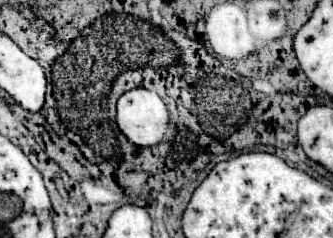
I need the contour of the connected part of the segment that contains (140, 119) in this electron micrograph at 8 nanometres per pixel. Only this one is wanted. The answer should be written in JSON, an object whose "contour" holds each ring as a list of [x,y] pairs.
{"contour":[[[145,87],[123,93],[117,101],[117,125],[139,147],[157,145],[169,123],[169,111],[155,91]]]}

